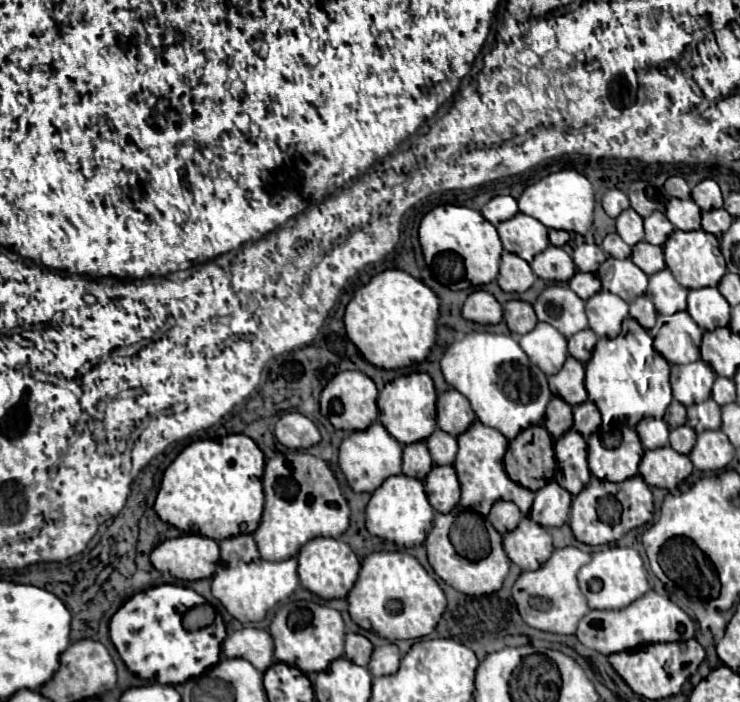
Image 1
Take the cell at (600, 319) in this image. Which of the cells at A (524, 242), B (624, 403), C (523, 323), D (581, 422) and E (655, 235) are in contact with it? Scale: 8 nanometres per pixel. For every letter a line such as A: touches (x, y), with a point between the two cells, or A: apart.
A: apart
B: touches (618, 333)
C: apart
D: apart
E: apart

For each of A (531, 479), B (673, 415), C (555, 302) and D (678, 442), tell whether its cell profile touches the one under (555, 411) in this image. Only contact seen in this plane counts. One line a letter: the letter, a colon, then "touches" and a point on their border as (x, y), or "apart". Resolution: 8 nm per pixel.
A: touches (547, 431)
B: apart
C: apart
D: apart

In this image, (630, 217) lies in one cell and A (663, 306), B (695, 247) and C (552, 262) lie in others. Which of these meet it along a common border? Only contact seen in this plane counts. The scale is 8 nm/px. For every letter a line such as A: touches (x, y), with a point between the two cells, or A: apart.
A: apart
B: apart
C: apart

